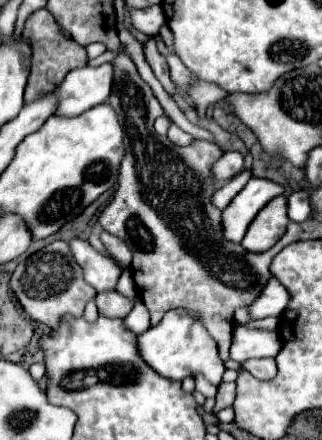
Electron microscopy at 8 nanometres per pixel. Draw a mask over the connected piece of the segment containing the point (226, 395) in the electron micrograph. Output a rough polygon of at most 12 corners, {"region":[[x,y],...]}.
{"region":[[222,382],[216,394],[214,414],[232,406],[236,384]]}

